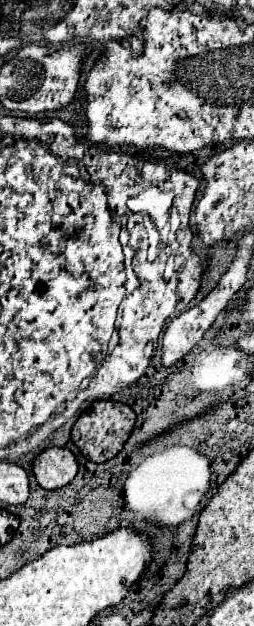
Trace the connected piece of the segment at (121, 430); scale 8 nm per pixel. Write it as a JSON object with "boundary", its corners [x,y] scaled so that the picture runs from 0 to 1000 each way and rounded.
{"boundary":[[[382,641],[343,653],[303,676],[287,679],[280,701],[295,711],[311,711],[311,720],[366,740],[413,740],[445,733],[508,701],[531,679],[531,657],[508,647],[453,644],[453,641]]]}

